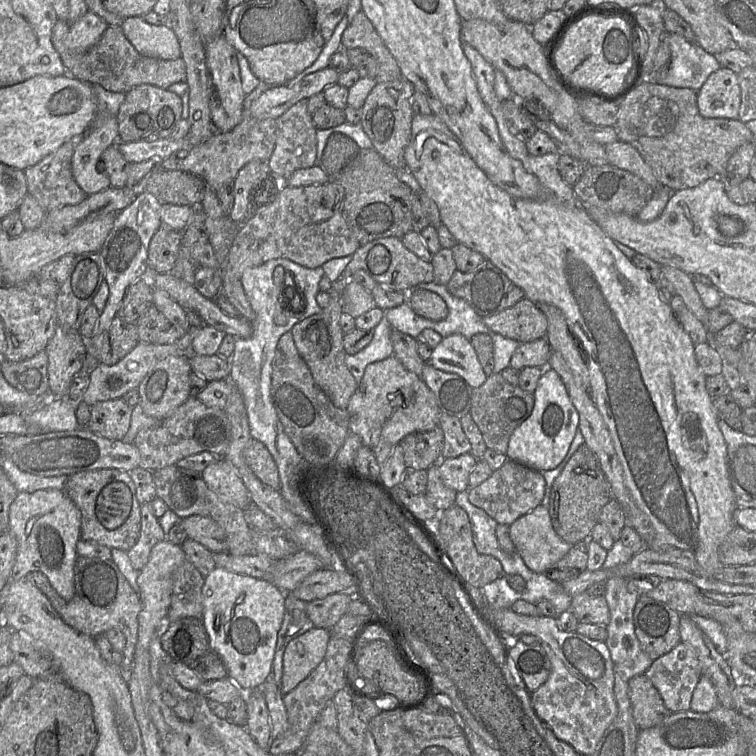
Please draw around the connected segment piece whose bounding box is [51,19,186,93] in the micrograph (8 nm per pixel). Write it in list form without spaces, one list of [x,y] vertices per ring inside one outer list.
[[[57,19],[52,28],[51,41],[59,54],[65,73],[107,91],[127,93],[135,86],[149,84],[163,89],[174,83],[186,81],[186,66],[182,58],[159,60],[139,54],[124,36],[120,26],[108,26],[100,39],[84,53],[71,52],[65,45],[69,31],[67,21]]]

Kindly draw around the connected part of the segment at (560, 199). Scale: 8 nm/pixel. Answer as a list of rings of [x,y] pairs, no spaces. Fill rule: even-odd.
[[[463,42],[462,48],[465,56],[471,63],[478,92],[484,104],[496,120],[499,136],[503,145],[511,157],[519,160],[527,172],[537,177],[540,184],[539,193],[534,199],[522,199],[514,197],[494,185],[468,154],[460,139],[434,114],[413,115],[411,138],[404,150],[406,168],[417,180],[421,190],[436,203],[442,224],[448,228],[449,232],[459,244],[463,244],[482,254],[487,261],[490,261],[494,266],[500,269],[512,283],[521,288],[528,300],[535,304],[551,304],[564,314],[571,333],[578,340],[581,349],[586,356],[590,376],[589,394],[598,408],[610,434],[614,449],[622,465],[625,485],[631,493],[635,504],[646,514],[654,529],[655,536],[648,547],[659,553],[675,557],[686,557],[690,559],[693,564],[706,572],[714,572],[716,569],[725,567],[722,566],[719,560],[719,550],[729,533],[736,526],[733,519],[733,513],[737,507],[727,468],[727,445],[718,427],[719,418],[713,406],[713,400],[706,390],[707,377],[700,369],[695,358],[695,344],[676,319],[670,304],[666,303],[661,298],[659,286],[649,278],[645,271],[636,267],[632,263],[632,260],[627,258],[619,250],[615,241],[605,234],[605,232],[589,216],[587,211],[578,203],[573,188],[561,178],[558,171],[558,161],[561,153],[547,153],[540,156],[531,155],[527,151],[525,141],[511,133],[506,125],[503,115],[502,102],[497,98],[494,90],[495,69],[468,43]]]

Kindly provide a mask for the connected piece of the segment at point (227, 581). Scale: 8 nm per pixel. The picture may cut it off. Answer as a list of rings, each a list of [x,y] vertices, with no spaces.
[[[215,567],[205,578],[202,597],[210,649],[224,662],[228,677],[243,691],[262,688],[272,672],[277,635],[284,617],[285,592],[271,580]]]

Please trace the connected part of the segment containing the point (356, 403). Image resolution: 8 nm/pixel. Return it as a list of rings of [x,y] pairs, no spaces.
[[[394,355],[367,365],[346,410],[349,432],[360,437],[362,445],[373,451],[380,465],[405,436],[439,426],[441,415],[434,393],[420,376],[408,371]]]

